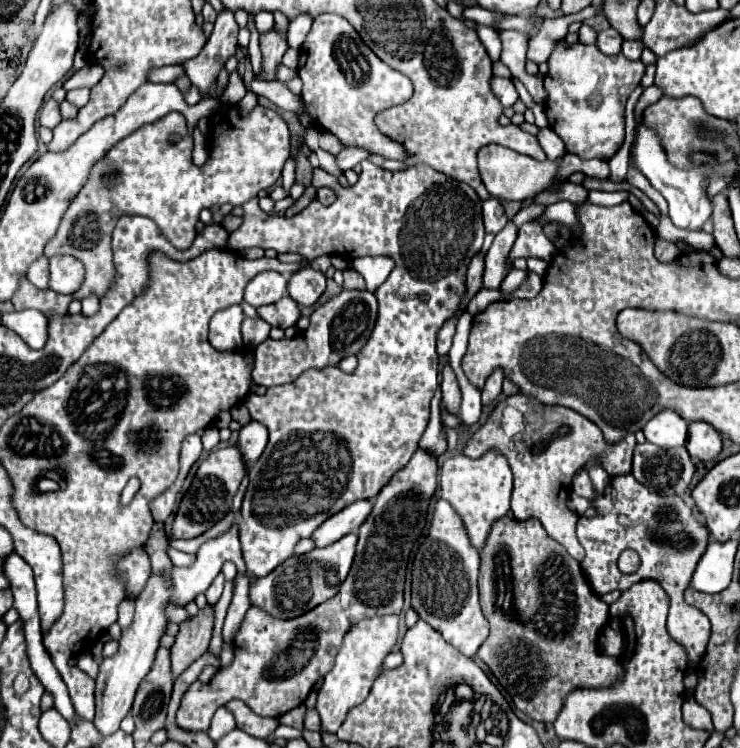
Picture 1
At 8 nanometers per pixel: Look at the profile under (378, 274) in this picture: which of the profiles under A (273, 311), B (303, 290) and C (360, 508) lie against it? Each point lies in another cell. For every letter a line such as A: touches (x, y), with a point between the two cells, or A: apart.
A: apart
B: apart
C: apart

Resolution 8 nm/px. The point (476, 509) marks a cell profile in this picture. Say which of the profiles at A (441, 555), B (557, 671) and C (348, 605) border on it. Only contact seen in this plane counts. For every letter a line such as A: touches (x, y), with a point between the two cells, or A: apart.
A: touches (463, 523)
B: touches (490, 529)
C: touches (437, 474)

